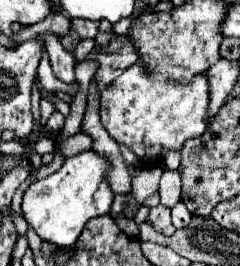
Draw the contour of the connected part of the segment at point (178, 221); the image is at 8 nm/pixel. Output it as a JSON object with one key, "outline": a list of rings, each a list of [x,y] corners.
{"outline":[[[179,202],[179,204],[175,204],[173,208],[171,208],[171,220],[173,220],[173,226],[175,228],[185,228],[187,226],[187,208],[185,208],[185,204],[183,202]]]}

